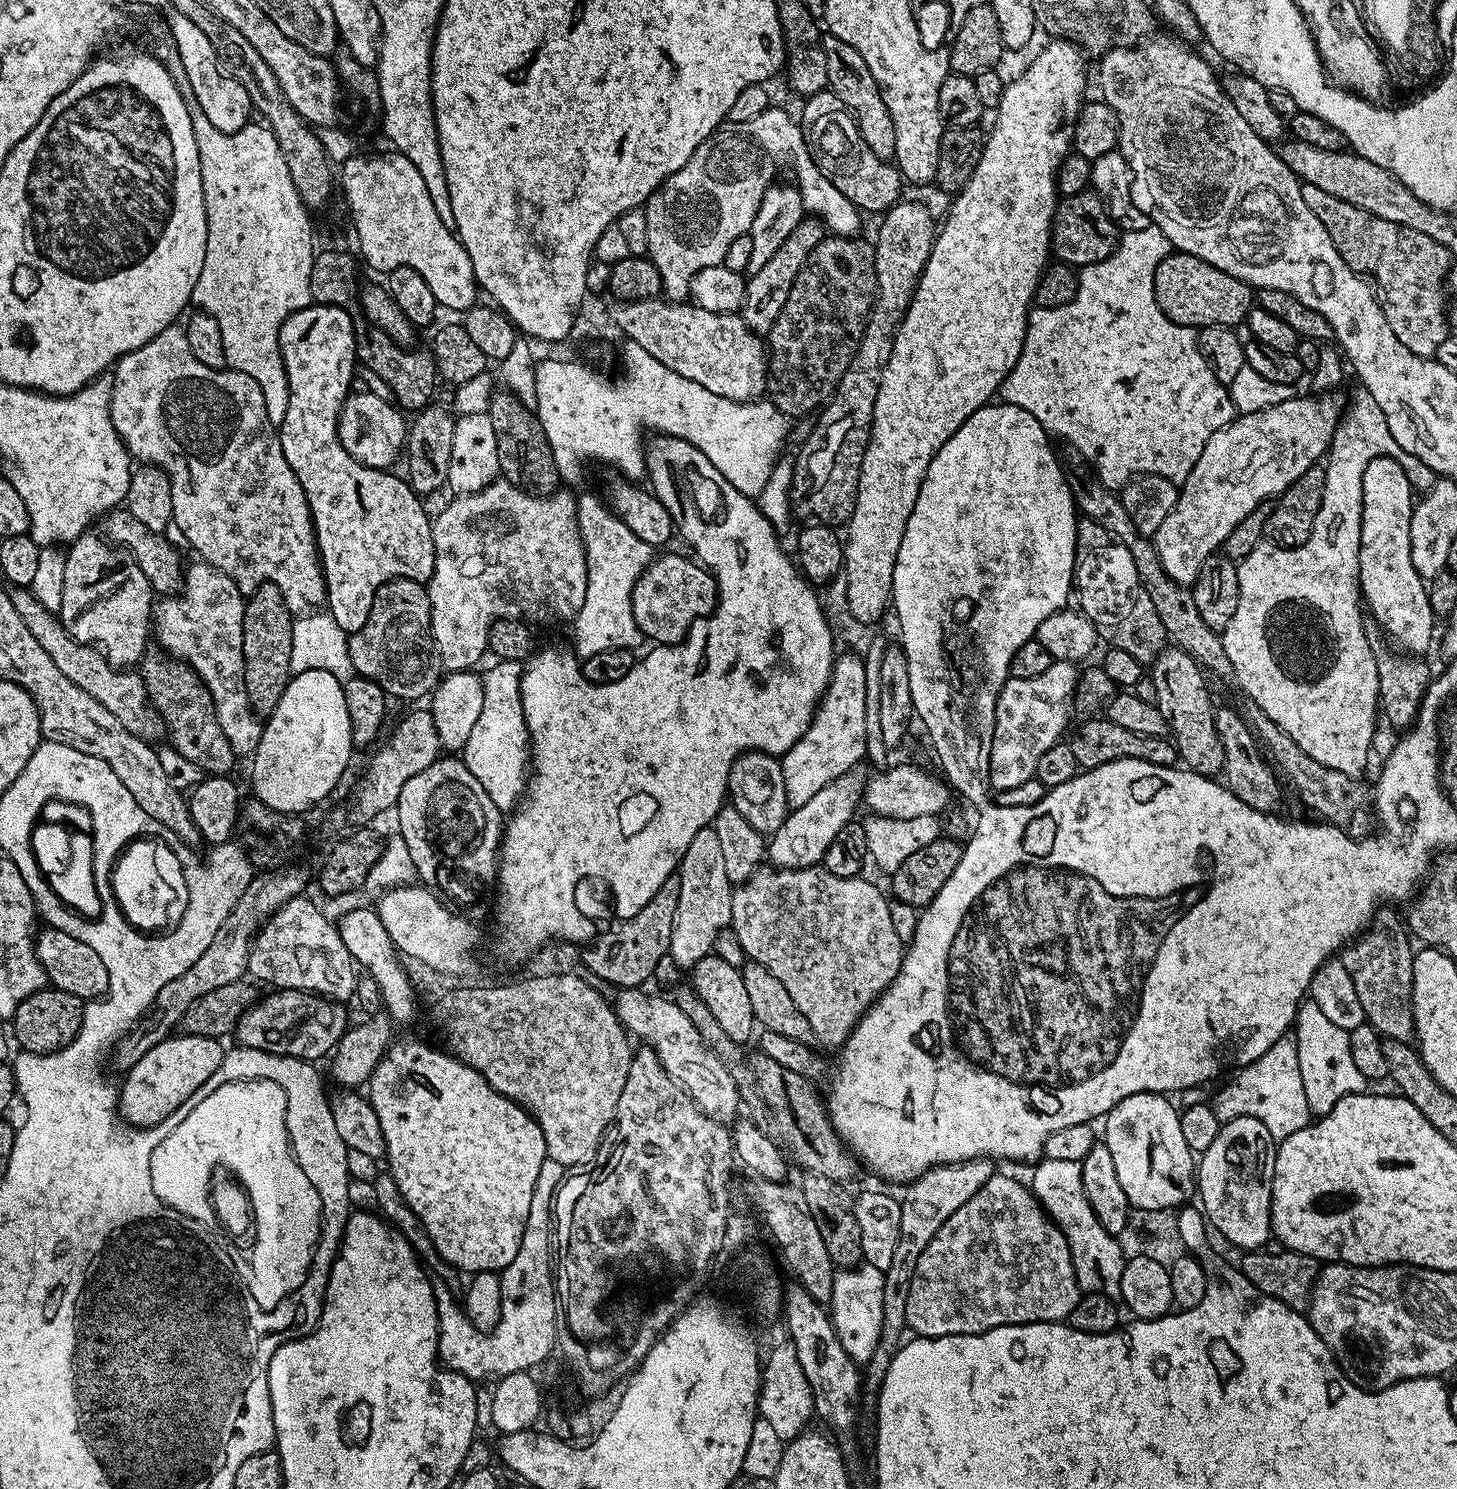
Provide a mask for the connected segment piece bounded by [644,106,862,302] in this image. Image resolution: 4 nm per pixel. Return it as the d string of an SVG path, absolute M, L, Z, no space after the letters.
M770 106L762 110L762 114L756 114L746 122L725 122L706 137L698 150L694 150L690 162L686 162L682 170L670 174L670 178L664 180L644 208L649 234L647 257L654 262L654 266L658 266L658 272L662 274L663 295L669 301L687 301L692 280L696 275L710 266L723 264L726 250L730 250L730 242L734 242L734 238L751 233L754 214L758 214L758 206L769 184L777 179L776 171L787 156L792 156L793 162L796 163L795 179L798 181L805 209L822 218L829 233L838 236L856 236L859 233L862 219L860 209L853 206L850 198L846 198L846 194L842 194L842 190L838 190L838 186L834 186L830 178L822 174L822 170L818 170L812 155L808 153L804 130L797 117L795 120L790 113Z

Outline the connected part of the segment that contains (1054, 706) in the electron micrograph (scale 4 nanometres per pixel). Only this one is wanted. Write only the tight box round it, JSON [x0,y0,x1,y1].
[987,660,1078,792]

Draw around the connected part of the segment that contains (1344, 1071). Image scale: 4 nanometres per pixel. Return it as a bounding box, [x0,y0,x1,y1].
[1294,998,1365,1117]

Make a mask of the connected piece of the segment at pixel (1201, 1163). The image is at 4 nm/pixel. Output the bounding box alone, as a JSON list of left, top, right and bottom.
[1196,1118,1276,1250]

